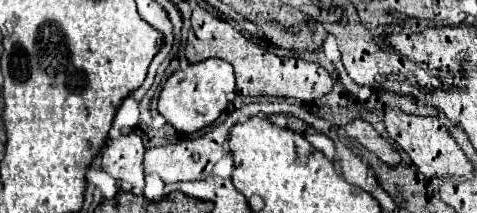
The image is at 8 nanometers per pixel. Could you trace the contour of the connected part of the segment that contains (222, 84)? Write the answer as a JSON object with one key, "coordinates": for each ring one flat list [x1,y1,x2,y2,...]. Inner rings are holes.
{"coordinates":[[209,58,205,62,189,64,185,70,173,72,159,96,159,114,179,132,197,132,213,124,221,112,227,108,227,94,235,92,235,74,229,62,219,58]]}

